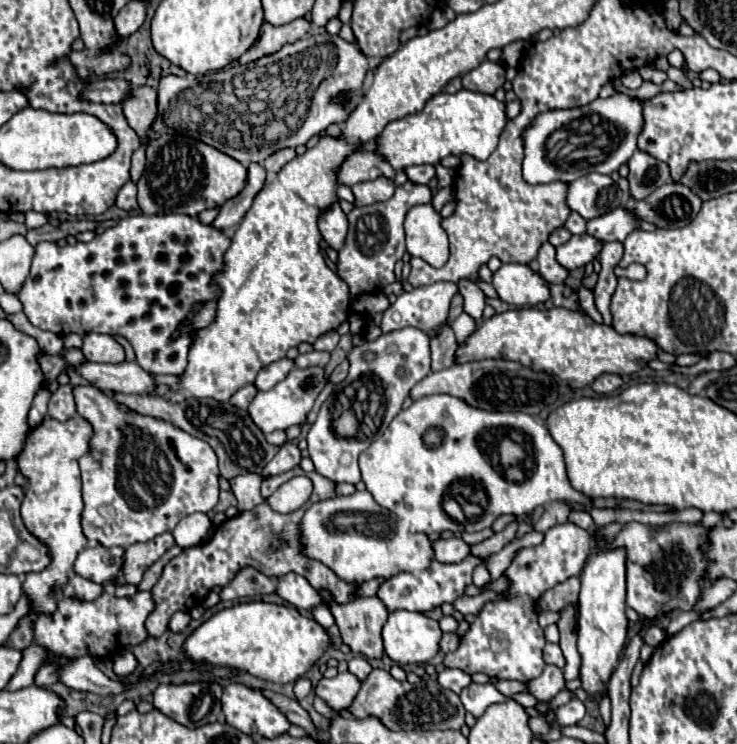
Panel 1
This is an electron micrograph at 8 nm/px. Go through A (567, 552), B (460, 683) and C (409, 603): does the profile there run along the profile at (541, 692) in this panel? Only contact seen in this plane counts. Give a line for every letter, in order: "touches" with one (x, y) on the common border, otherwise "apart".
A: touches (538, 675)
B: apart
C: apart

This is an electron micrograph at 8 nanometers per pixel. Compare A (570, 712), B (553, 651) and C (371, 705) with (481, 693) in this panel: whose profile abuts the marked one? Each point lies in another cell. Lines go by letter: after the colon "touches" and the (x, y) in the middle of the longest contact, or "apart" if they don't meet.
A: apart
B: apart
C: touches (462, 703)

